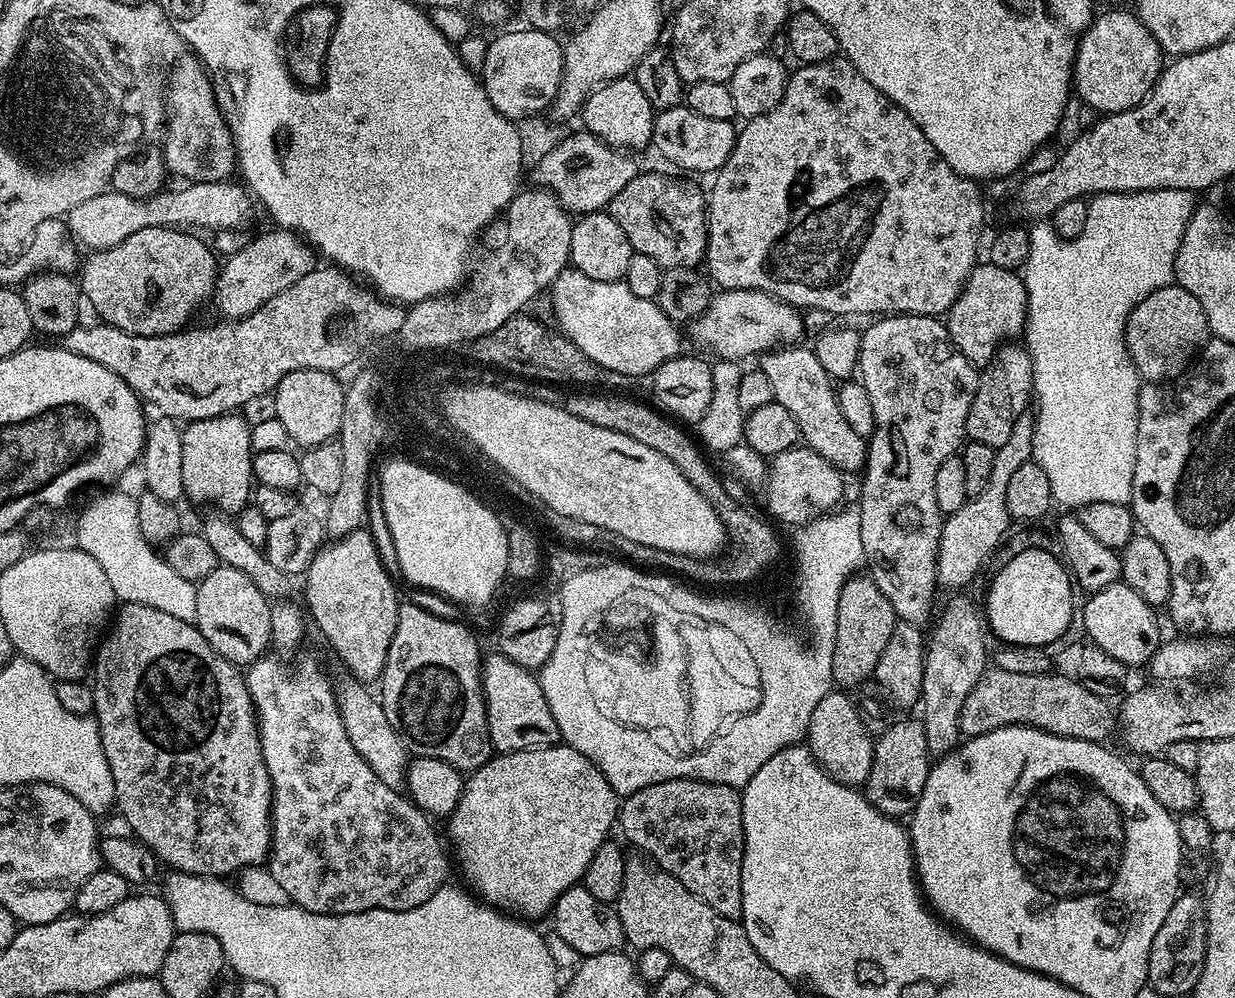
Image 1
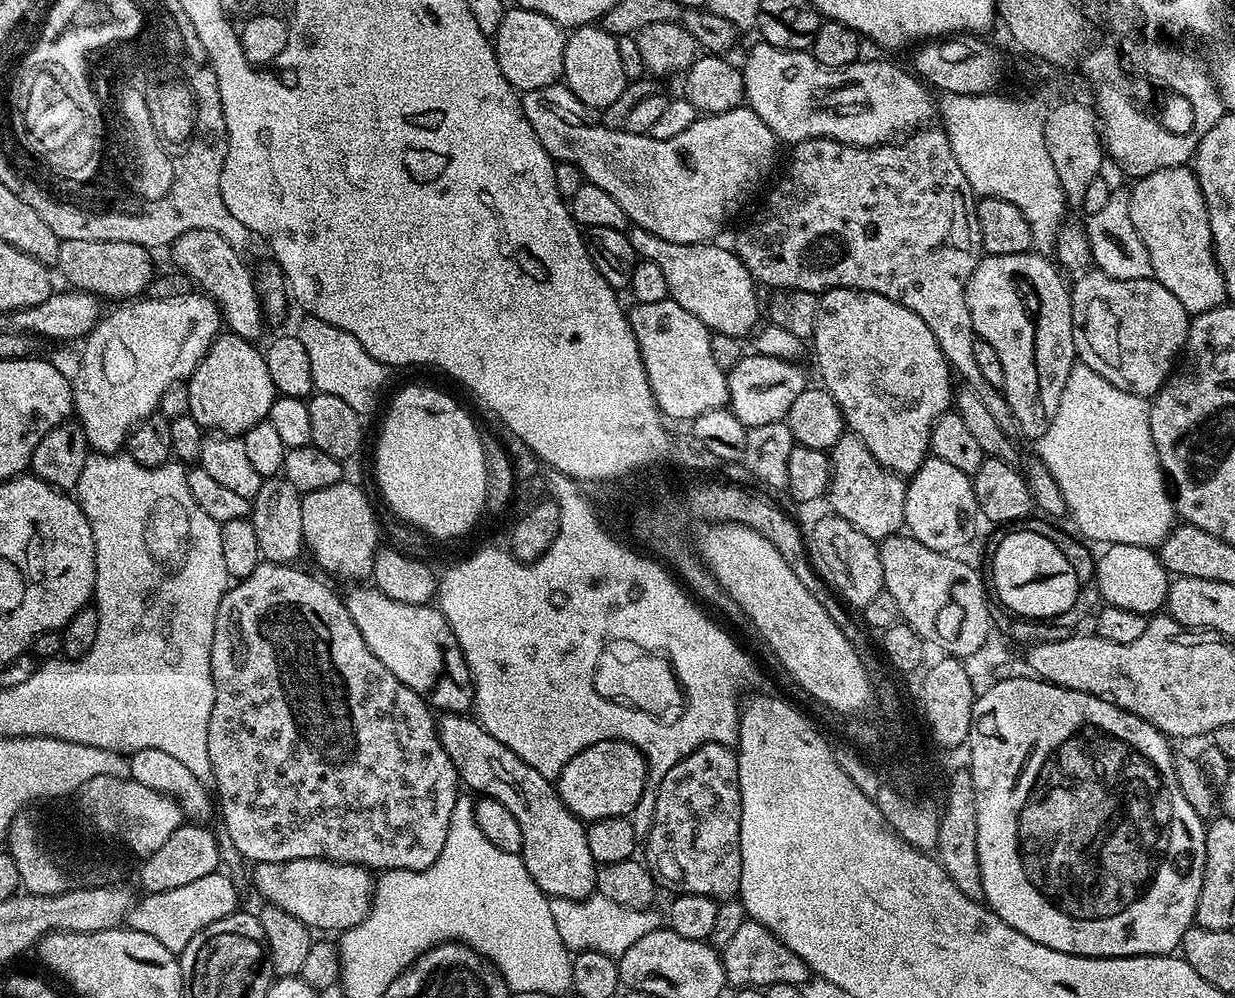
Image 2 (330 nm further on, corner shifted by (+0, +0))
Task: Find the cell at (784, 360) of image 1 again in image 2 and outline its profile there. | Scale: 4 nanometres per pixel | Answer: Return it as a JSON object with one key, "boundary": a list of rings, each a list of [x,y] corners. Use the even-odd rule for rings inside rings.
{"boundary":[[[635,226],[629,227],[627,234],[637,257],[652,260],[661,268],[662,274],[666,274],[668,295],[682,306],[682,310],[690,310],[690,314],[694,314],[694,318],[702,321],[712,332],[737,338],[753,335],[762,320],[762,304],[756,301],[758,285],[731,247],[719,248],[716,242],[666,242],[650,234],[650,230]]]}

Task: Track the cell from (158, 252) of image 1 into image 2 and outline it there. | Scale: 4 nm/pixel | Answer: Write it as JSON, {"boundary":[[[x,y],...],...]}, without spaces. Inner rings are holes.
{"boundary":[[[74,238],[60,241],[58,269],[73,289],[105,301],[128,302],[139,297],[153,281],[152,256],[148,248],[134,242],[82,242],[82,238]]]}

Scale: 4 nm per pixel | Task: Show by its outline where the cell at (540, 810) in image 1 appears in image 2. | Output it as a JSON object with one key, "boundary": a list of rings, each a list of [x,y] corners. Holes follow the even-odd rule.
{"boundary":[[[603,740],[583,748],[555,777],[554,787],[565,805],[577,818],[585,822],[628,816],[638,800],[646,795],[648,764],[644,755],[625,740]]]}

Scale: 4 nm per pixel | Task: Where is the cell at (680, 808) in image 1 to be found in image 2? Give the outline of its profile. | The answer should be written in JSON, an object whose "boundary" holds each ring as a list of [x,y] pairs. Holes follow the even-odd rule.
{"boundary":[[[703,744],[694,750],[678,766],[670,766],[666,778],[654,792],[653,824],[642,844],[642,856],[647,867],[661,881],[677,884],[680,892],[702,894],[706,898],[723,902],[739,893],[742,878],[742,846],[740,823],[742,822],[742,794],[740,793],[740,762],[737,753],[727,744]]]}

